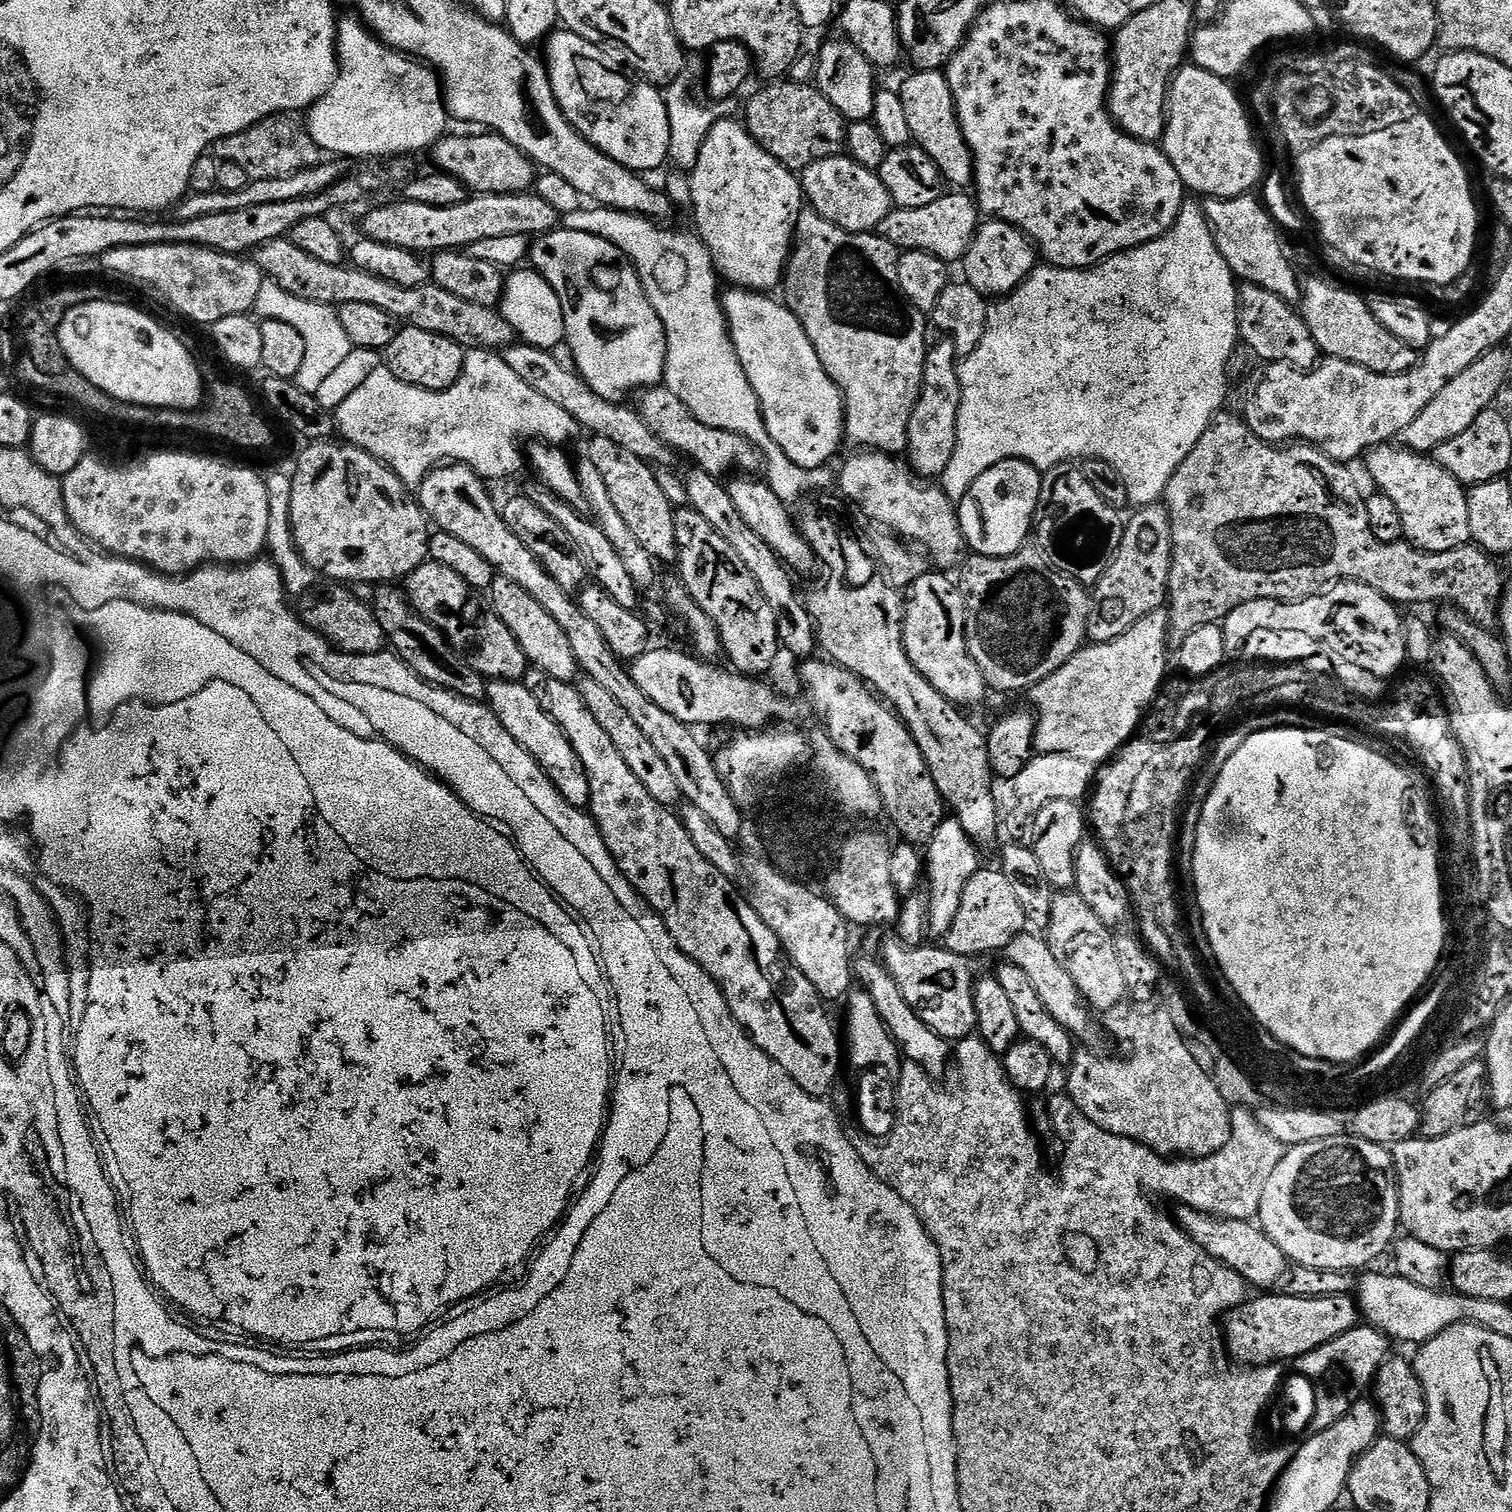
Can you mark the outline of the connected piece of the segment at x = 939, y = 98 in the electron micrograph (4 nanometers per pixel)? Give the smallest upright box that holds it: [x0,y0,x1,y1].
[898,69,975,187]

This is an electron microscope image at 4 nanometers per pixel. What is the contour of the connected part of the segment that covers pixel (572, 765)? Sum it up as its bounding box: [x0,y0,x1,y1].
[487,678,592,807]

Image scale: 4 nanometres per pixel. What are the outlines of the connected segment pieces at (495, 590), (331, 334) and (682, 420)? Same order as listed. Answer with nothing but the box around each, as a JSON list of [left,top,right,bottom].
[[490,575,581,682],[254,279,353,394],[638,386,763,478]]

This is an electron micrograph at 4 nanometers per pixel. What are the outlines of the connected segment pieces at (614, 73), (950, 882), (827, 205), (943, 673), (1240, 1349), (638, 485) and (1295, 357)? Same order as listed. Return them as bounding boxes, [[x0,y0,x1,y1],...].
[[546,30,672,174],[926,818,982,938],[802,154,894,232],[904,570,990,706],[1222,1294,1362,1366],[588,435,678,562],[1240,283,1321,370]]

